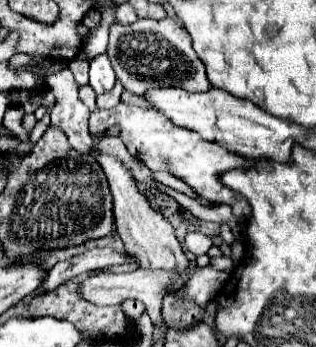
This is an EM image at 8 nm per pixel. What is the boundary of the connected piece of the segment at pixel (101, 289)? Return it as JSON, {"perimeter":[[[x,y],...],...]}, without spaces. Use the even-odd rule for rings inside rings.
{"perimeter":[[[188,265],[184,271],[156,271],[156,269],[136,269],[132,273],[98,273],[82,281],[82,295],[86,295],[88,301],[98,303],[98,305],[120,305],[126,299],[138,299],[146,305],[146,311],[150,313],[152,323],[156,325],[162,319],[162,301],[172,289],[184,287],[192,275],[198,271],[196,265]]]}

